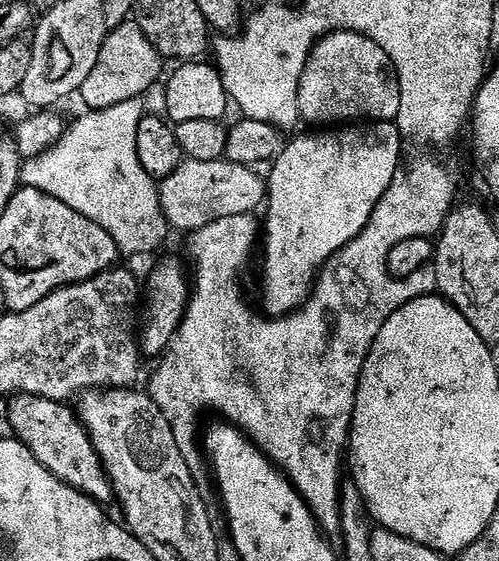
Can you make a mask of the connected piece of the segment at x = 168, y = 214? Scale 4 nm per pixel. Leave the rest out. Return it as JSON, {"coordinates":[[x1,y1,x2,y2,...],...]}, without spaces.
{"coordinates":[[225,157,217,161,193,161,187,159,167,179,158,184,159,207,163,215,179,231,190,233,209,225,209,221,221,221,221,217,249,215,264,206,267,184,258,170,230,163]]}

